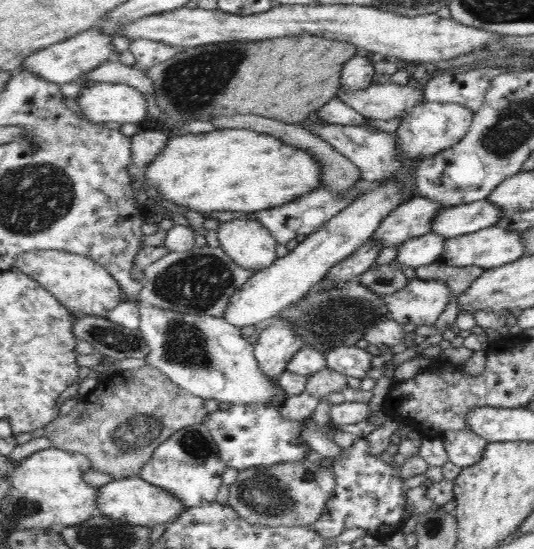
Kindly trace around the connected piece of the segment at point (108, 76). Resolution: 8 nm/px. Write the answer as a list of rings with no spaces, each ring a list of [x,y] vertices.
[[[118,59],[104,61],[84,75],[84,85],[94,82],[126,83],[139,90],[145,99],[147,95],[154,97],[152,79],[137,67],[127,66]]]

